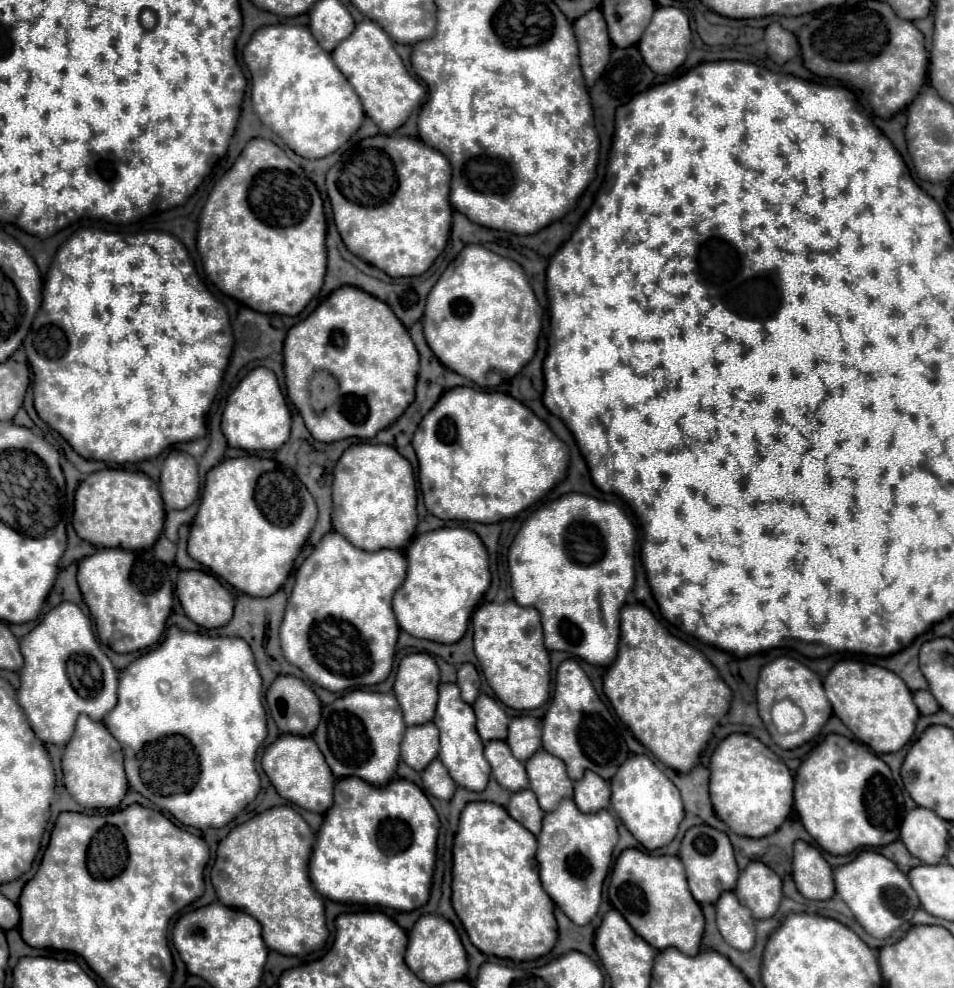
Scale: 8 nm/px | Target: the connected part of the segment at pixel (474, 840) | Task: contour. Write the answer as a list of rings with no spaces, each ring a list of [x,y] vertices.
[[[469,802],[459,820],[459,830],[453,842],[453,910],[463,922],[469,940],[483,954],[493,954],[497,958],[525,962],[535,960],[551,952],[557,942],[557,920],[553,916],[555,904],[543,890],[539,880],[539,870],[535,862],[537,838],[515,822],[507,810],[493,802]]]

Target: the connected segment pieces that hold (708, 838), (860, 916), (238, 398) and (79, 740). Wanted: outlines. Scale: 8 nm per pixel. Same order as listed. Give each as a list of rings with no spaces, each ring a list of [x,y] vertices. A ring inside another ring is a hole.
[[[707,824],[689,828],[685,832],[685,836],[683,836],[679,858],[681,858],[681,862],[683,862],[685,870],[687,870],[687,880],[689,880],[691,894],[699,904],[715,904],[717,898],[725,890],[735,888],[739,868],[737,868],[737,862],[735,862],[733,846],[731,846],[725,832],[719,832],[719,830],[715,830],[715,828],[707,826]]]
[[[865,850],[849,864],[843,864],[833,870],[835,888],[839,898],[851,908],[857,922],[875,938],[891,936],[903,922],[909,922],[919,908],[919,898],[911,888],[907,874],[903,874],[895,862],[883,854]]]
[[[269,368],[251,370],[227,398],[221,420],[221,430],[233,448],[247,452],[253,450],[279,450],[291,434],[291,414],[285,396],[279,388],[277,376]]]
[[[85,714],[79,716],[75,734],[63,750],[63,782],[69,794],[83,808],[115,808],[127,794],[127,778],[123,770],[123,752],[103,722],[95,722]]]

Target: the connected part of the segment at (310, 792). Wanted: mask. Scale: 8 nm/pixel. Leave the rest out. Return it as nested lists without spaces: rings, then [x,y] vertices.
[[[283,734],[279,740],[275,740],[263,754],[261,766],[265,774],[271,778],[271,784],[291,804],[309,810],[325,814],[331,808],[333,802],[333,786],[335,776],[331,774],[331,768],[327,766],[323,754],[319,754],[319,748],[315,746],[315,740],[309,736],[295,736],[295,734]]]

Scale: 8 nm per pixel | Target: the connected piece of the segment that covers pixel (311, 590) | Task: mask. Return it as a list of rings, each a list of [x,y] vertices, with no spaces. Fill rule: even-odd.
[[[327,532],[295,574],[295,586],[287,600],[287,610],[279,632],[285,660],[301,668],[313,684],[329,692],[343,692],[347,688],[383,682],[391,674],[395,644],[399,638],[399,624],[391,610],[391,598],[403,584],[405,572],[407,560],[401,550],[365,552],[355,548],[341,534]]]

